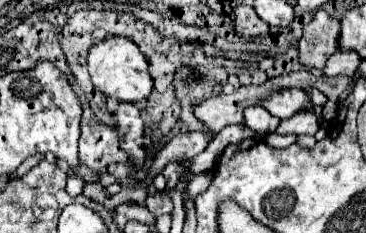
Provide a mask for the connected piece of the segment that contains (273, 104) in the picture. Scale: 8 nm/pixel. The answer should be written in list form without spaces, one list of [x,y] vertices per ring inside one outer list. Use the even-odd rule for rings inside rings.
[[[284,89],[282,93],[274,93],[270,99],[266,99],[262,107],[280,119],[288,119],[304,109],[312,109],[312,101],[304,89]]]

